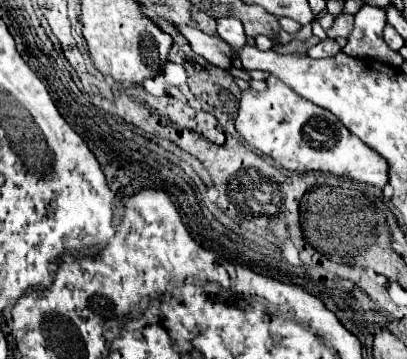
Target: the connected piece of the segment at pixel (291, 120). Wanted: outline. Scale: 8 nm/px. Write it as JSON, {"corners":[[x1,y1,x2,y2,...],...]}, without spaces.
{"corners":[[266,78,266,84,268,88,264,92,256,92,252,88,242,92,238,118,236,118,236,132,242,140,246,140,258,152,276,160,280,166,294,172,310,172,310,170,330,172,334,176,348,176,350,180,370,184,370,186,380,186,380,188,388,182,388,164,384,162,384,158,380,158,380,154,376,154,372,148,360,142,360,138,350,134,348,128,334,114,300,98,276,78]]}

